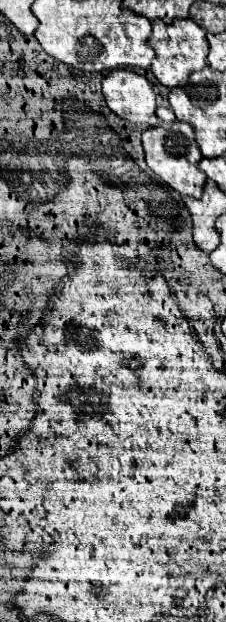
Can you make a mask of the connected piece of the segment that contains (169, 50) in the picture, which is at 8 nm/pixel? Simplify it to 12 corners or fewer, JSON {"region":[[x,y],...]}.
{"region":[[154,21],[150,71],[168,89],[206,63],[206,31]]}

